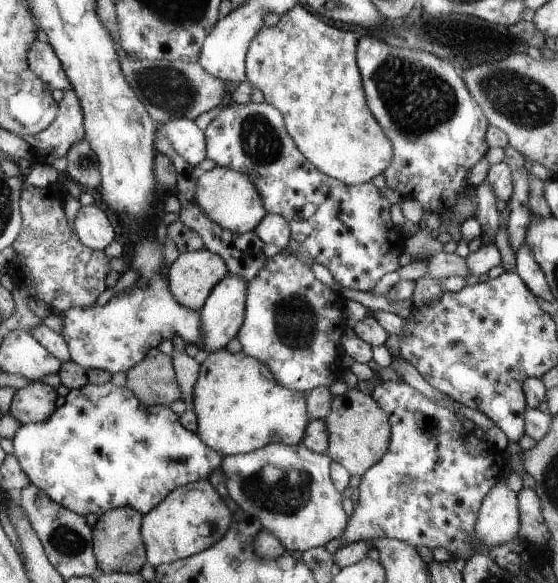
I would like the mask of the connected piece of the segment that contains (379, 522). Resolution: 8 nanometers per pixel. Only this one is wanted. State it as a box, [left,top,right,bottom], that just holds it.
[340,380,507,562]

